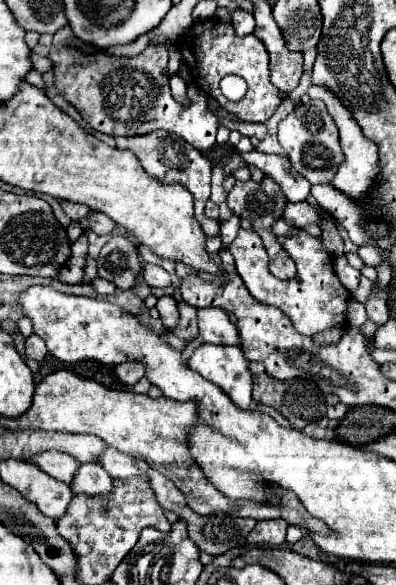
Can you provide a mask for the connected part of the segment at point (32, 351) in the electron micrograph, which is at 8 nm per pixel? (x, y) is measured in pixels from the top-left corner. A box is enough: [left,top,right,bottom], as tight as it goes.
[26,336,46,360]

